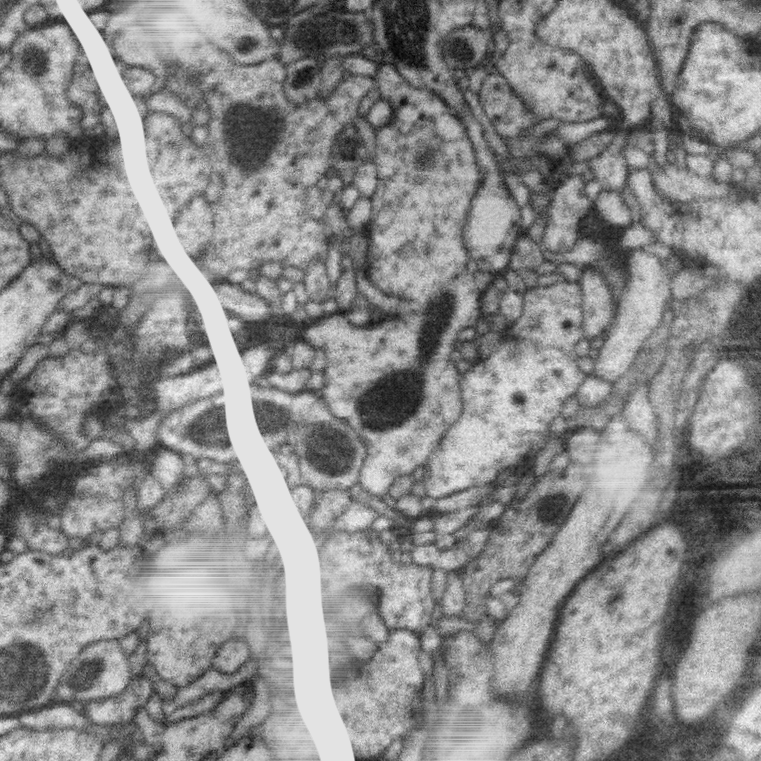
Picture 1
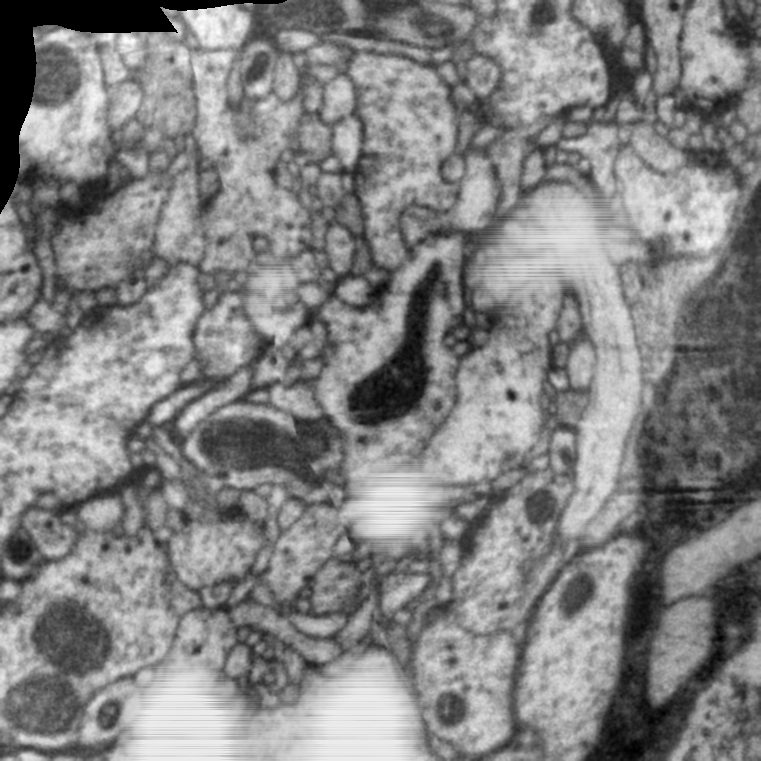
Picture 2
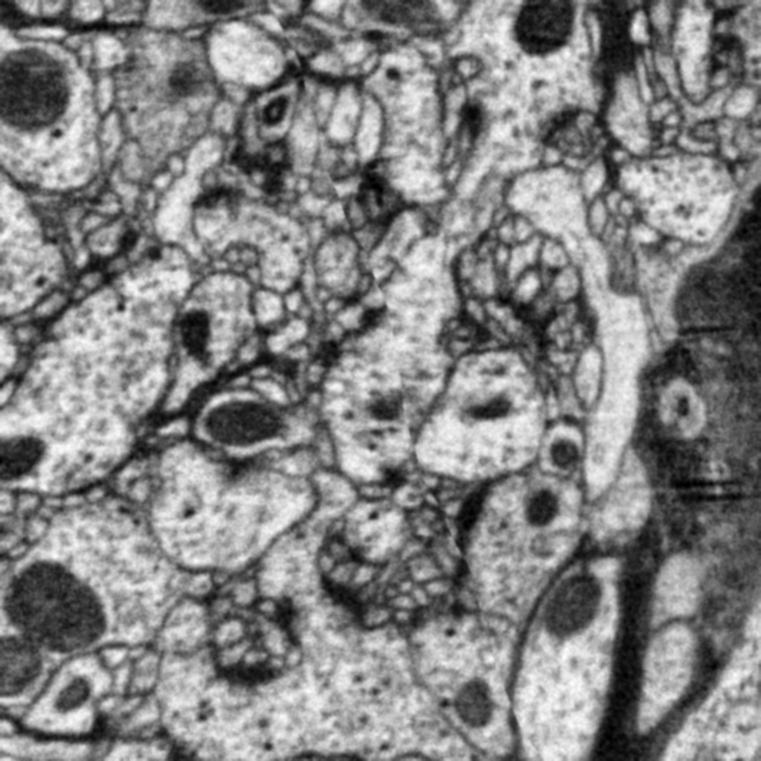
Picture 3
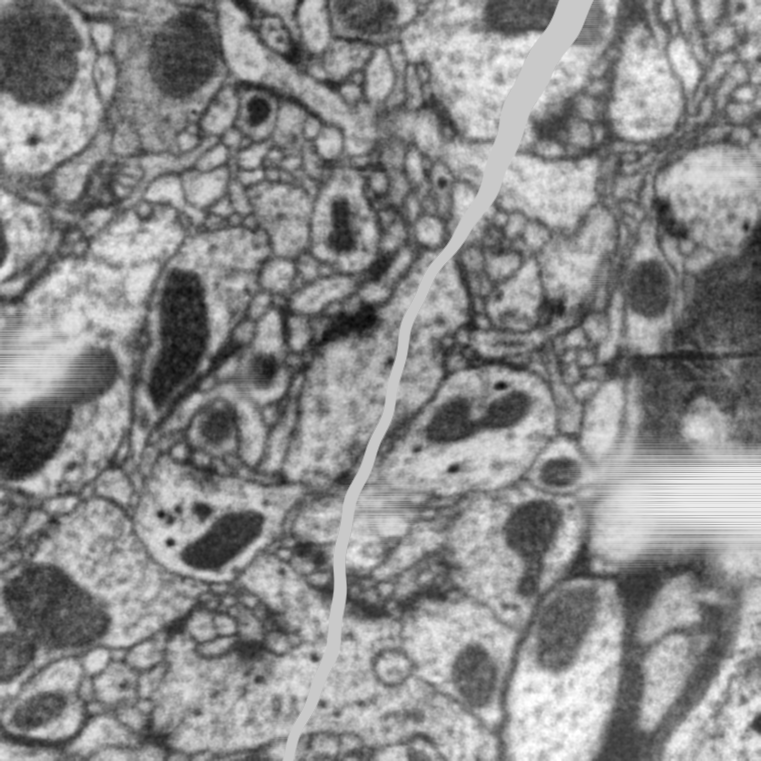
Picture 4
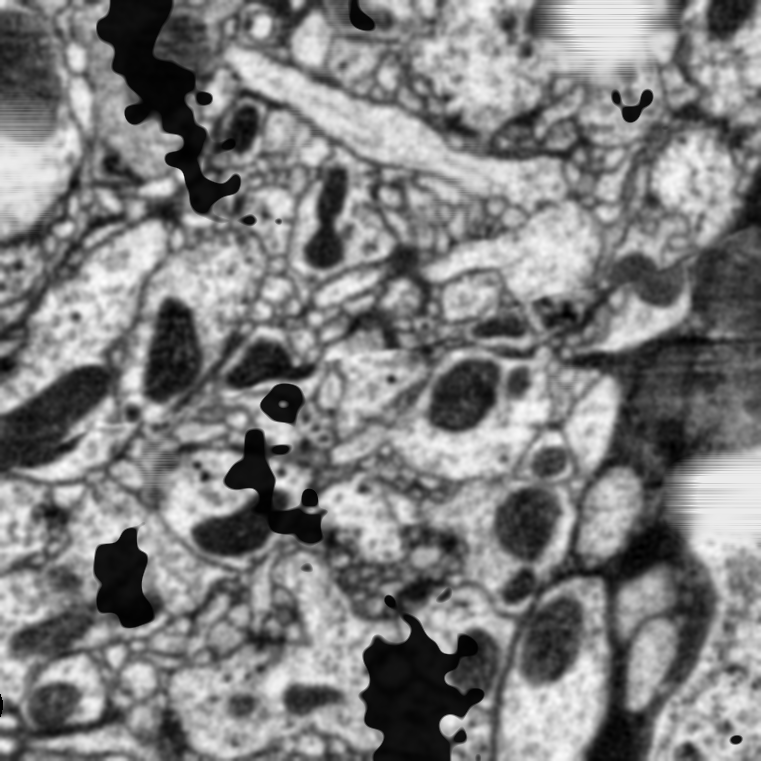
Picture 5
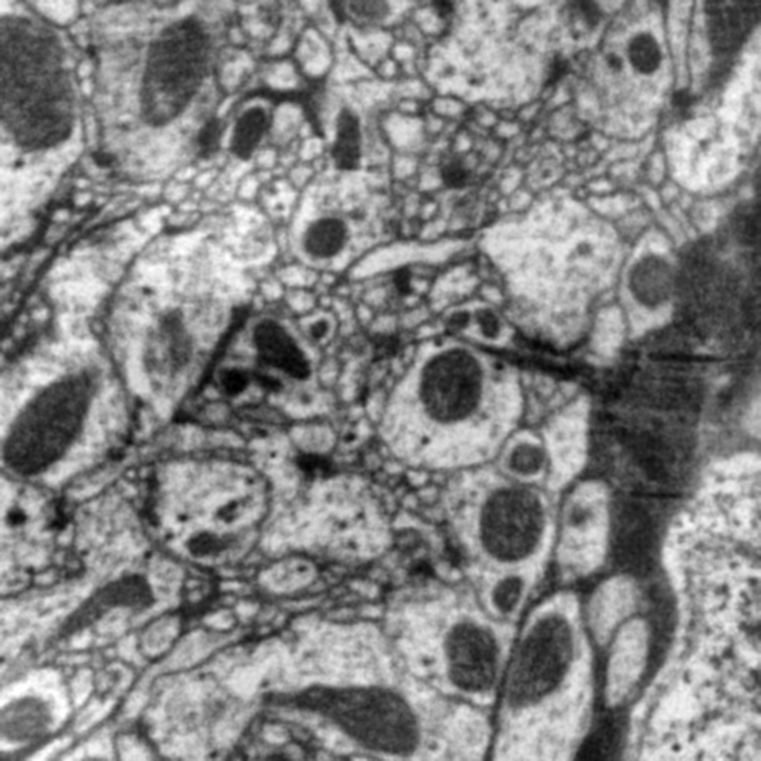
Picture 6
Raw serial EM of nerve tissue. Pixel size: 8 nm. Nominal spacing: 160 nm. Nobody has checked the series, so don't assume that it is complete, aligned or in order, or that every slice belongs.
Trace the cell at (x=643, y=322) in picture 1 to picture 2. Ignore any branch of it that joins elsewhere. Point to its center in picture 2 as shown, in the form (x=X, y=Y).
(x=581, y=364)

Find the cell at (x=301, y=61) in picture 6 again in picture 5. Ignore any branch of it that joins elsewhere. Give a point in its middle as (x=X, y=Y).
(x=310, y=40)

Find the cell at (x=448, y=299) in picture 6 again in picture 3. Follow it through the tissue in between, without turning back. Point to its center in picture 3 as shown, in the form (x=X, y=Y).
(x=522, y=256)

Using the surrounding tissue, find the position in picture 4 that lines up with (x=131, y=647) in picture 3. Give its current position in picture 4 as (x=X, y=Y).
(x=127, y=645)

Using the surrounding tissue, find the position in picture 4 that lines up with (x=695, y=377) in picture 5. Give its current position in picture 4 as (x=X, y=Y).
(x=698, y=391)

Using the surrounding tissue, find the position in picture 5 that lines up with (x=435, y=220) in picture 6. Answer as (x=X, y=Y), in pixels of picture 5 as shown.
(x=433, y=229)

